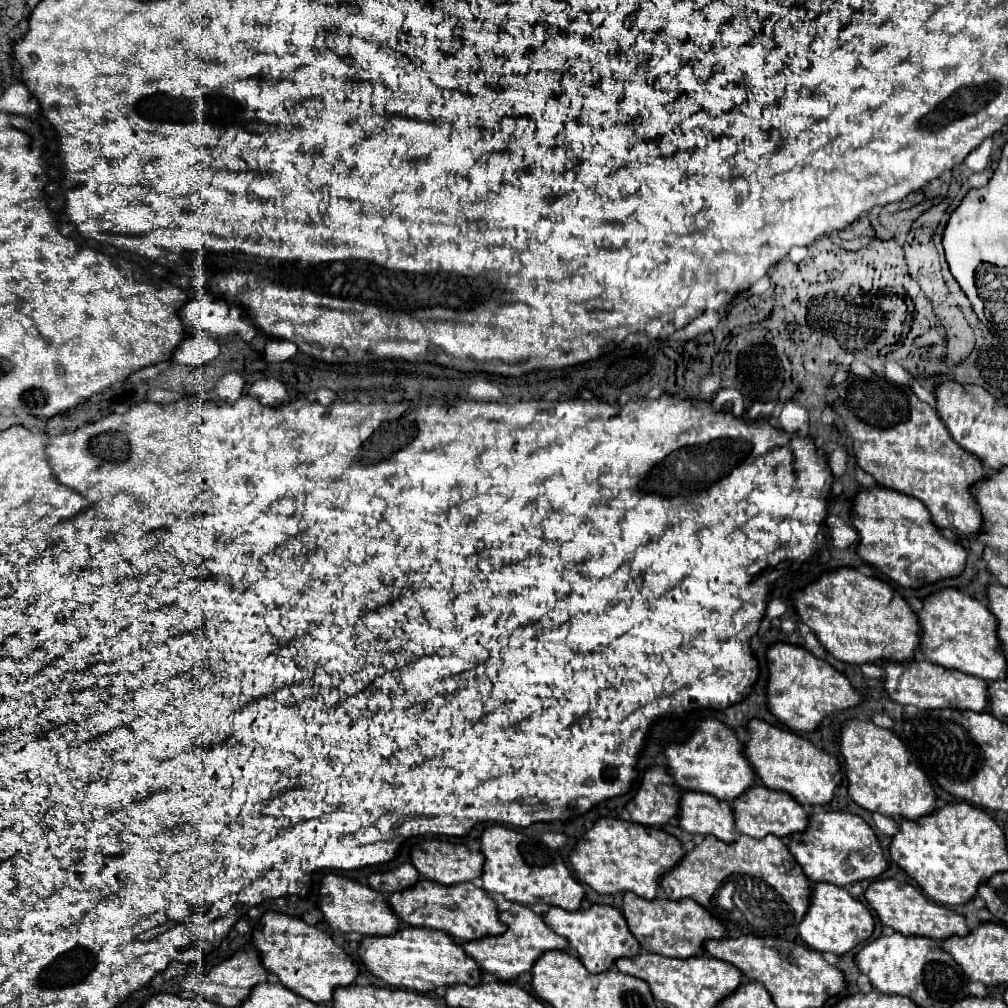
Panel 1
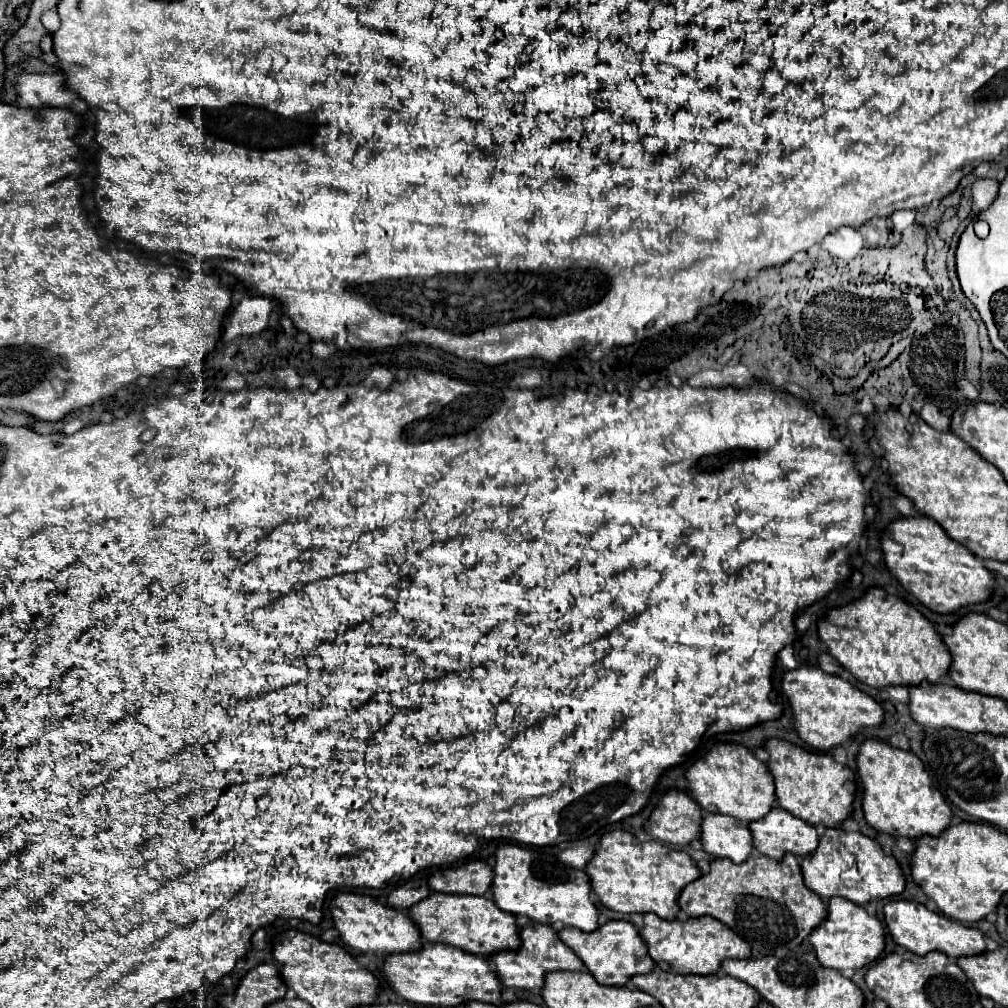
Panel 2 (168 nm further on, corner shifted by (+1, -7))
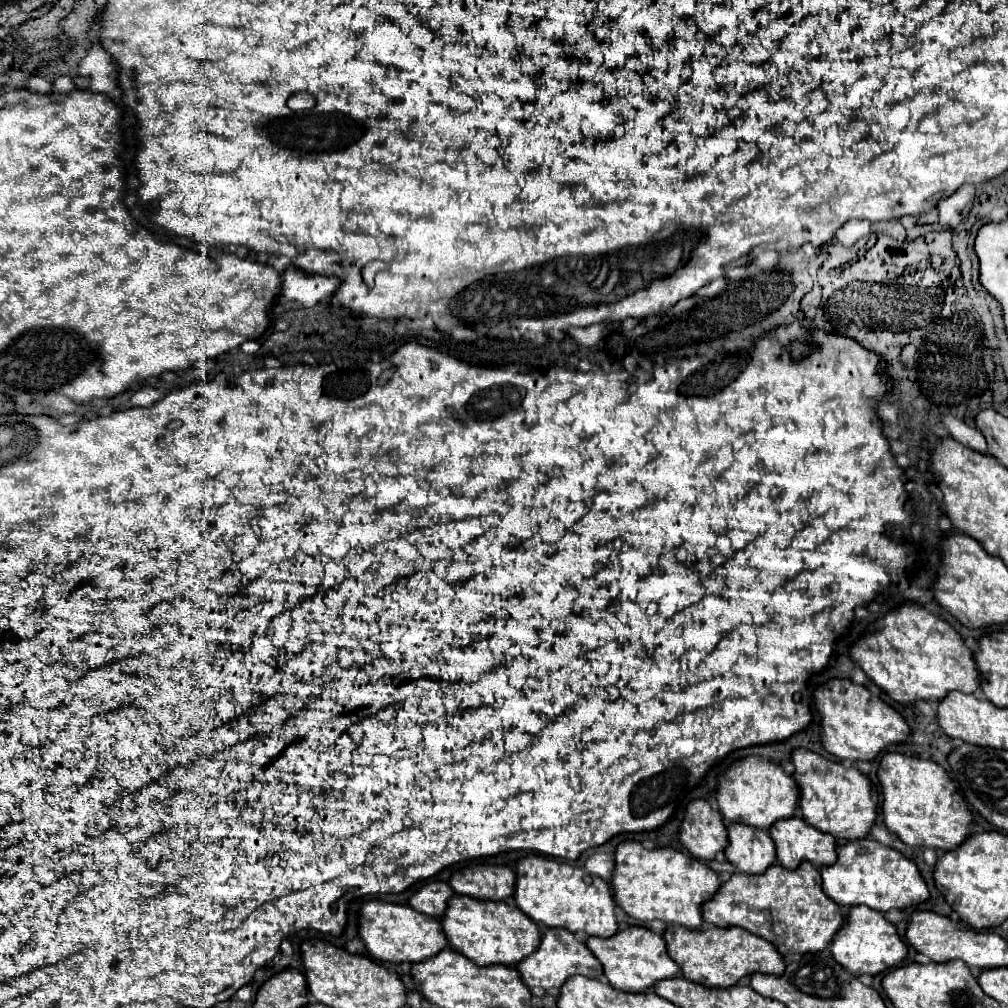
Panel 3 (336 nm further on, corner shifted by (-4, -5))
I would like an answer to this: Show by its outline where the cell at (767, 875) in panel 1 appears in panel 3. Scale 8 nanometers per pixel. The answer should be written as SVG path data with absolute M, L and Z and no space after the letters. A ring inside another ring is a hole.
M802 862L796 870L770 866L762 874L736 872L704 904L704 920L718 928L738 926L772 942L782 956L822 952L844 926L842 908L820 888L820 870Z

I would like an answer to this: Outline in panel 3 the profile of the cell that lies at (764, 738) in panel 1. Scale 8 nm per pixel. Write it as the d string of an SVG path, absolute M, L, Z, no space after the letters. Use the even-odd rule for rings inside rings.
M796 750L792 762L796 766L794 778L800 786L800 814L808 824L840 840L870 836L870 828L878 816L878 802L872 794L872 782L858 768L830 762L810 750Z

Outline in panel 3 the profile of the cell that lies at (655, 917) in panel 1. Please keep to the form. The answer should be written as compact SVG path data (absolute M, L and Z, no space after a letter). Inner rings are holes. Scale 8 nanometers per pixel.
M670 926L664 934L664 940L668 944L670 958L680 964L682 976L702 984L702 986L714 986L714 988L730 988L738 984L742 978L752 976L756 972L760 974L784 974L784 960L782 954L776 950L776 946L768 944L768 940L744 930L744 928L704 928L704 930L688 930L684 926Z

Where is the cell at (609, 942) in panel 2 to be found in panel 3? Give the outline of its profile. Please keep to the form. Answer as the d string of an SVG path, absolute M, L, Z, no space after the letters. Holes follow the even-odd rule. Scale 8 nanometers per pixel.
M632 926L628 930L620 930L612 938L588 938L586 946L604 966L608 982L624 992L646 992L660 980L680 976L680 966L676 966L676 962L668 956L664 938L648 928Z

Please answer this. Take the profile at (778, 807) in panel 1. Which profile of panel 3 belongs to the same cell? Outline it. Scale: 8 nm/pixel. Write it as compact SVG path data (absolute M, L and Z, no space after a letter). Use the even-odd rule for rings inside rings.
M794 816L788 820L778 820L768 832L776 842L780 866L788 870L794 870L804 860L816 866L836 862L836 838L806 824L802 818Z

